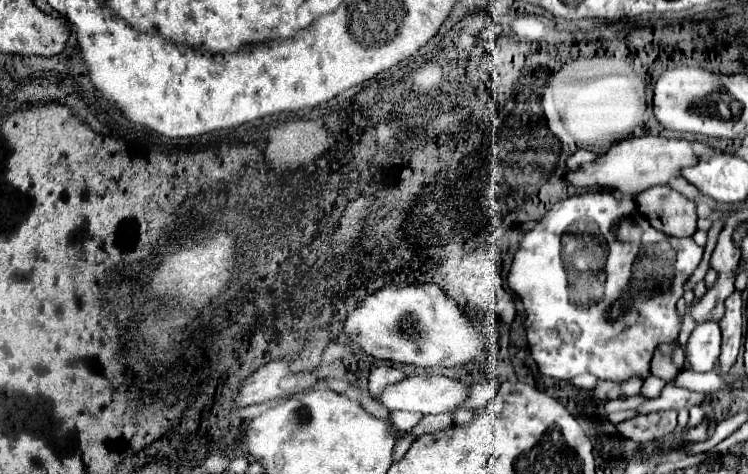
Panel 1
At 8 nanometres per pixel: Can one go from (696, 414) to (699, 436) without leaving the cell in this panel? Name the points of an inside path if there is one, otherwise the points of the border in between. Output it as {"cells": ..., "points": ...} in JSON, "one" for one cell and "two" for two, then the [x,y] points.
{"cells":"two","points":[[682,433],[687,433],[690,429],[696,428],[706,418]]}

